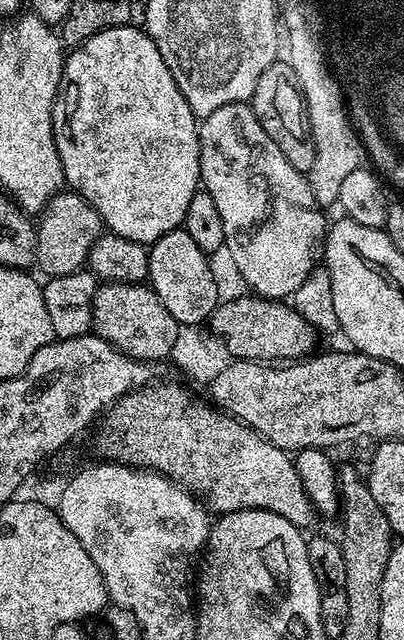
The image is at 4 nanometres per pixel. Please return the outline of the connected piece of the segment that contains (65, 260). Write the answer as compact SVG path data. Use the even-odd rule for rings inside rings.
M62 192L56 194L45 205L45 209L39 215L39 221L36 223L35 229L37 232L36 269L41 269L45 276L63 276L82 269L88 263L91 244L95 244L95 240L103 233L103 223L97 215L96 208L85 197L72 192Z

